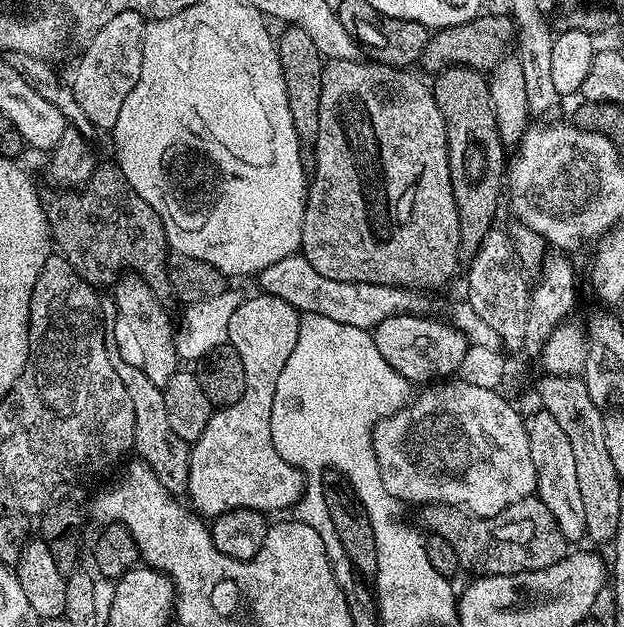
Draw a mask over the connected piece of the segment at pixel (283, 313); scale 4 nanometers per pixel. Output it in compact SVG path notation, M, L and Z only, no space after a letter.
M265 293L257 294L246 297L232 314L232 321L228 321L228 342L236 349L236 353L240 353L240 361L244 361L246 374L244 397L240 397L236 405L217 408L211 414L204 433L190 449L190 472L186 495L189 506L202 517L222 515L232 509L256 509L263 513L282 511L285 507L290 509L302 498L304 490L303 473L288 461L284 461L277 453L272 441L272 429L269 427L277 378L283 372L300 332L300 312L280 297Z

